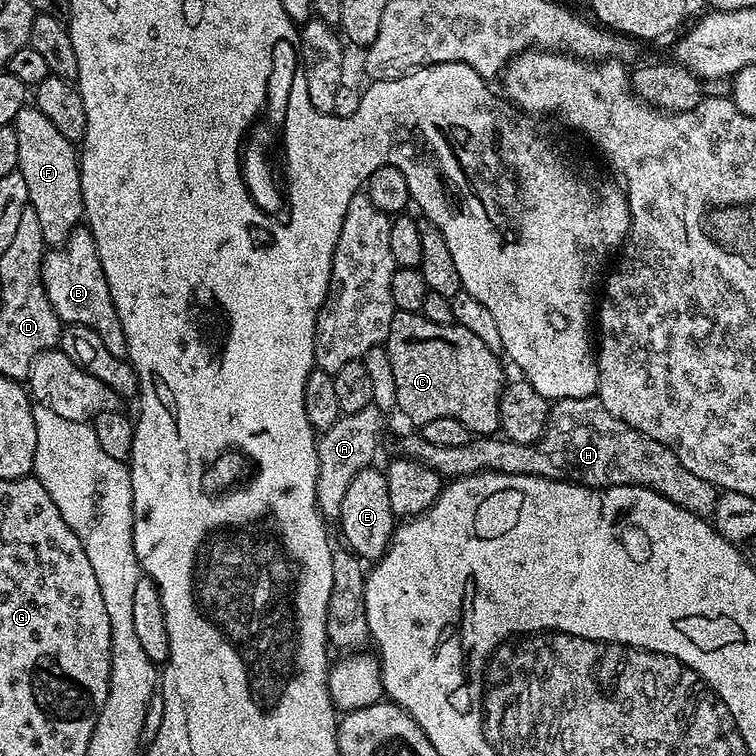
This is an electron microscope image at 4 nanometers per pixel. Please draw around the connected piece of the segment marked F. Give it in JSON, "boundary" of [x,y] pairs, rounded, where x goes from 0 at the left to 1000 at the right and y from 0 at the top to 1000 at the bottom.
{"boundary":[[[33,140],[24,146],[19,160],[24,177],[24,226],[34,235],[37,267],[56,294],[56,315],[60,324],[78,325],[93,315],[93,310],[107,300],[111,291],[108,267],[108,241],[106,239],[106,214],[103,196],[52,148],[46,140]]]}

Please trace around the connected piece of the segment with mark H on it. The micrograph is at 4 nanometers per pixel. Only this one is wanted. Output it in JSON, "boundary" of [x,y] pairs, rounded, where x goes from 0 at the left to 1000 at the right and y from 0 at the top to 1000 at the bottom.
{"boundary":[[[788,524],[775,526],[749,526],[734,530],[725,541],[725,563],[720,575],[708,587],[687,587],[679,582],[657,579],[655,575],[626,581],[616,590],[573,590],[553,574],[545,574],[540,582],[538,602],[546,608],[558,611],[573,619],[585,632],[624,630],[628,624],[668,624],[669,627],[696,627],[697,630],[720,630],[724,635],[750,635],[772,640],[778,646],[811,646],[812,643],[844,643],[854,648],[865,648],[876,653],[886,664],[892,664],[902,675],[913,675],[919,683],[940,684],[950,647],[939,638],[923,632],[923,627],[913,627],[902,611],[876,585],[865,585],[865,579],[852,577],[844,569],[828,563]]]}

